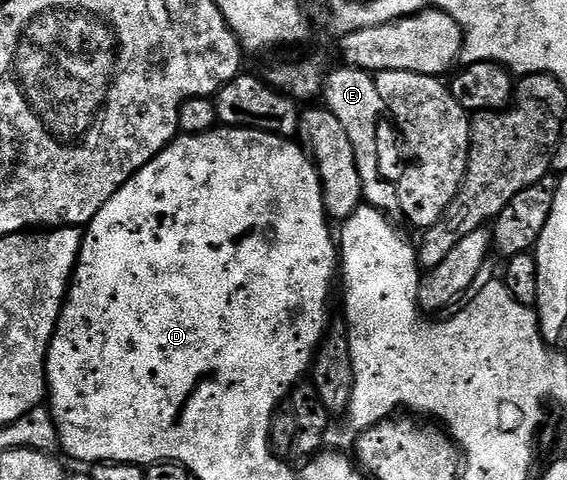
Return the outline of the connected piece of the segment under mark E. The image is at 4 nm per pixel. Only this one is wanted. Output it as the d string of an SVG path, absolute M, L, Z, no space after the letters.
M338 65L330 76L325 76L320 95L332 117L339 119L344 133L348 133L348 141L352 141L352 153L356 153L356 167L360 169L363 200L384 212L397 212L400 205L398 184L382 172L382 155L378 152L378 122L382 115L384 119L386 106L376 89L374 75L358 67Z

